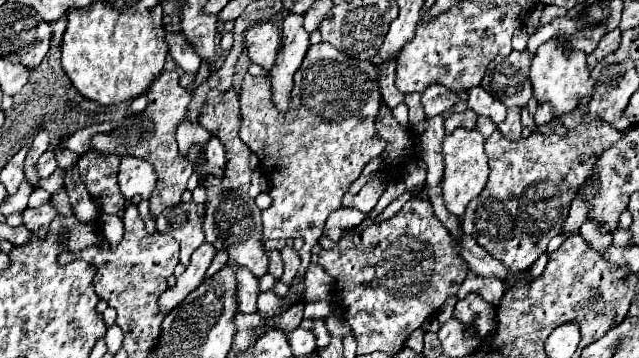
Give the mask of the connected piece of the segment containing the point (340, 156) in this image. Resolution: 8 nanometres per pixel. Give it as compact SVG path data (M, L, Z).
M319 43L311 45L303 65L295 73L295 87L291 97L291 109L283 115L275 109L271 101L271 79L269 77L251 77L245 75L241 91L241 139L247 147L259 157L261 173L271 183L271 199L273 205L263 211L263 235L265 239L305 239L301 255L301 267L307 269L311 261L311 249L317 239L323 235L323 227L327 217L341 207L341 199L351 187L351 183L361 175L363 167L373 159L379 157L387 143L377 137L375 119L379 105L383 103L381 89L379 89L379 75L371 61L351 59L339 53L333 45Z

